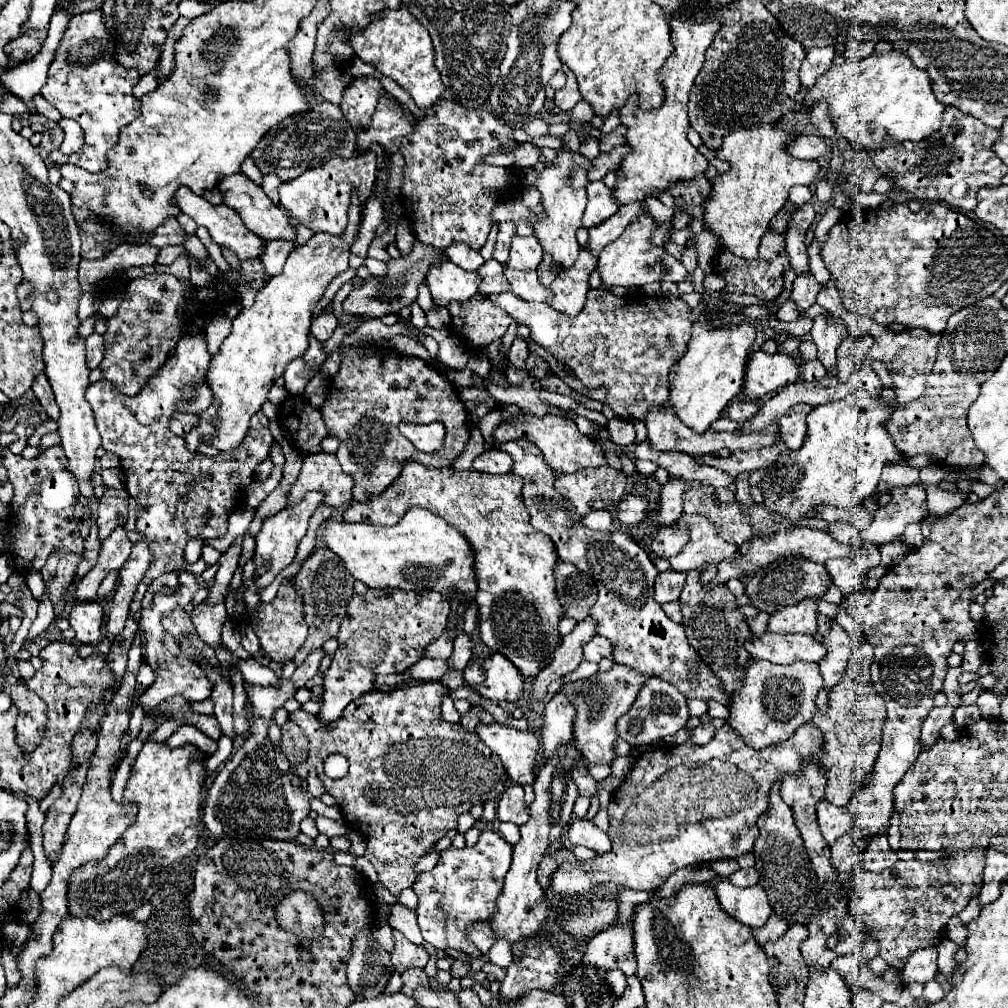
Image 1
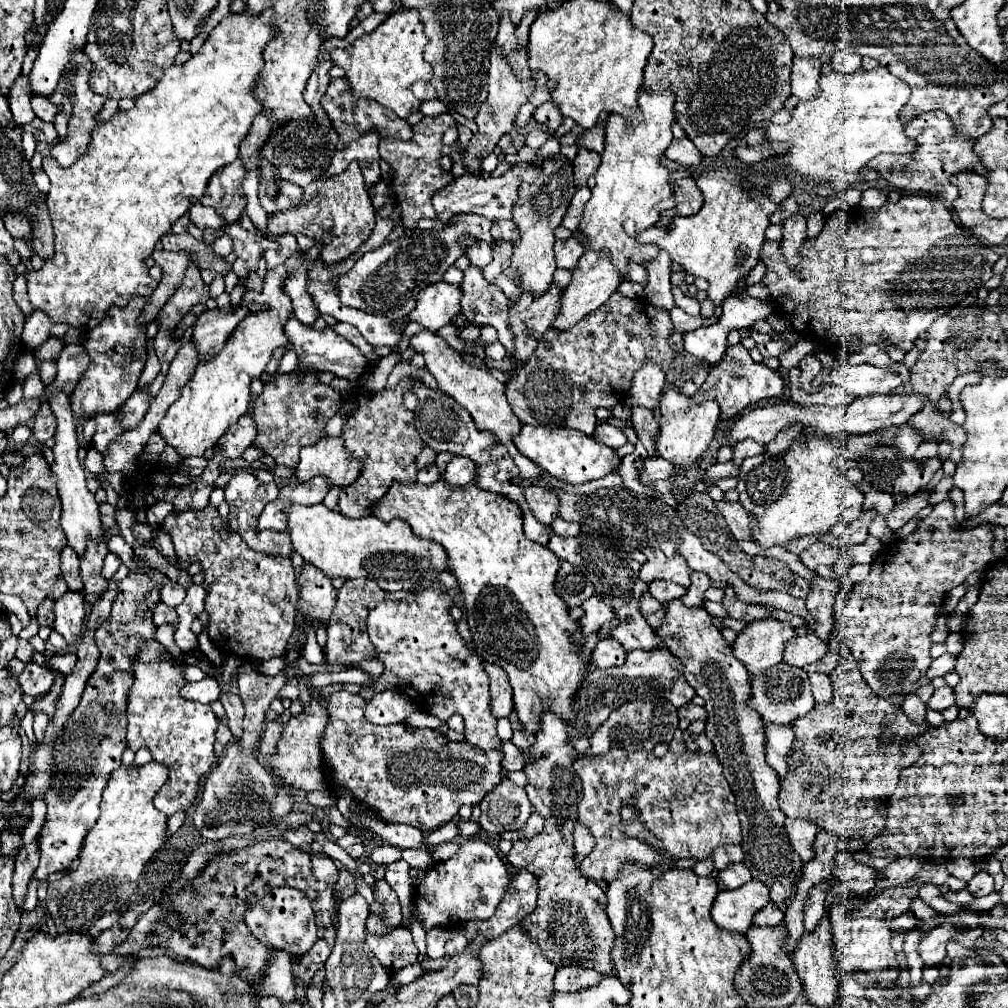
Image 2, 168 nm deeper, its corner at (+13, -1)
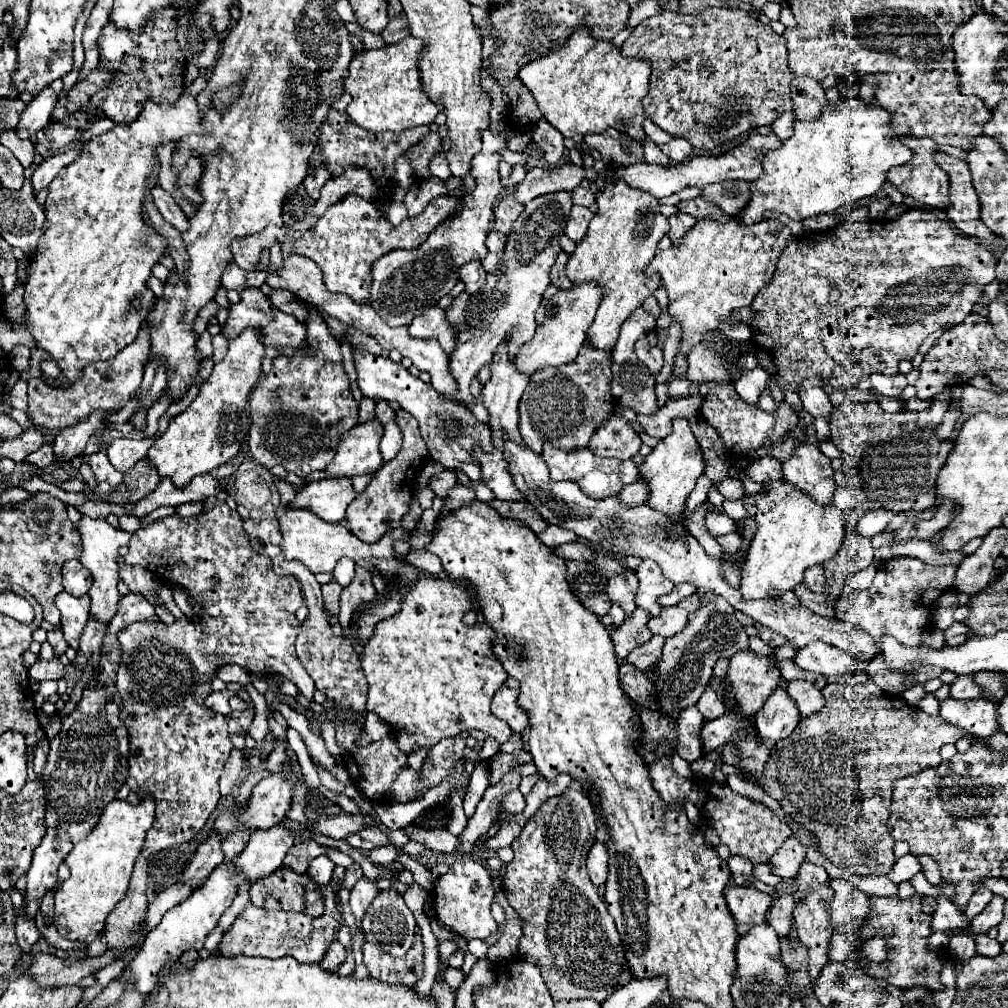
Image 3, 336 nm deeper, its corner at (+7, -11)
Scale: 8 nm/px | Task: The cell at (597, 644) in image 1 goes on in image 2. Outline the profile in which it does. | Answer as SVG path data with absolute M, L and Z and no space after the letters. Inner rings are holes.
M601 639L593 649L593 665L601 669L623 665L625 659L627 659L627 651L615 639Z

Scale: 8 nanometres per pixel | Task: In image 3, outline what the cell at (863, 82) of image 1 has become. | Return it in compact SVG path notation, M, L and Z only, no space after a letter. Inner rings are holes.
M845 97L835 103L827 101L821 117L807 123L795 121L793 135L789 139L783 139L781 147L765 153L763 157L765 173L751 183L753 195L739 221L745 225L757 223L764 219L763 213L767 210L785 213L793 221L803 221L807 217L815 217L821 213L833 213L839 207L855 203L863 197L877 195L877 191L881 189L881 181L885 181L887 169L895 165L905 165L913 157L913 151L909 147L903 147L899 137L889 137L891 121L893 115L883 105L879 105L875 99L867 103L859 97Z

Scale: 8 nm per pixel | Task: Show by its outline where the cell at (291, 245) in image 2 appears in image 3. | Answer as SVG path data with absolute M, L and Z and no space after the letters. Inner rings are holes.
M305 301L299 303L309 309L305 325L307 343L315 347L313 355L295 353L287 359L289 363L285 363L285 355L273 359L271 373L255 385L249 397L249 453L267 469L283 465L287 471L307 477L331 463L339 437L357 425L357 401L349 391L339 341L329 333L325 317Z

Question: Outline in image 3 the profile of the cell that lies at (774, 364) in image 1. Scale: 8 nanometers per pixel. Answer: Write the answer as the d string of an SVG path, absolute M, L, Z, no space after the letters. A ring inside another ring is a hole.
M713 385L709 395L705 397L705 401L701 405L701 415L703 415L703 419L707 419L707 423L711 423L719 431L725 447L731 453L745 453L751 449L771 445L771 443L779 441L789 429L793 429L797 425L797 415L789 407L787 401L779 401L775 413L767 413L757 405L745 403L737 395L733 385Z

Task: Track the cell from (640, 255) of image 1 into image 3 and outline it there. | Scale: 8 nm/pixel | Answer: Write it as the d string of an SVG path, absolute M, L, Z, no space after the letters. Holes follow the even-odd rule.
M585 281L571 289L559 291L551 299L545 299L535 313L537 331L535 331L533 339L529 343L525 343L515 355L517 367L523 373L533 373L547 365L557 367L563 363L571 363L577 357L583 341L587 339L587 331L597 313L597 305L601 305L601 297L603 297L601 285L595 285L593 281Z

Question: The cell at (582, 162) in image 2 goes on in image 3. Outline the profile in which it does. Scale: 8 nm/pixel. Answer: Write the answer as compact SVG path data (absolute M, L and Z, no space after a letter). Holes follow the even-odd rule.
M589 179L581 181L579 187L573 189L573 205L583 205L583 207L589 207L591 211L597 211L595 195L591 193L591 181Z

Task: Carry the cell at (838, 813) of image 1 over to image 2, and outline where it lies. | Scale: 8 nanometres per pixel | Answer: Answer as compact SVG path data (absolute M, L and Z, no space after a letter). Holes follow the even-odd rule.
M785 819L785 829L789 835L789 841L793 845L793 849L799 853L801 861L809 861L813 859L811 855L811 843L815 841L817 835L817 827L811 821L801 821L801 819Z

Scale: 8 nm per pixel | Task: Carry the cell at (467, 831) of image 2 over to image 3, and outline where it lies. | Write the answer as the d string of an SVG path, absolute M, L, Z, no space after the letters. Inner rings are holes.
M407 825L405 835L409 837L409 841L417 841L421 845L425 845L427 849L435 851L435 853L449 853L449 855L457 855L459 851L459 839L455 835L451 835L447 829L423 829L423 827L415 827L415 825Z

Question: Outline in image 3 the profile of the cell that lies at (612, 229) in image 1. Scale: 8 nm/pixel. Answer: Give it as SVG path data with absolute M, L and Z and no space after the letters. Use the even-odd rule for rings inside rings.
M561 251L559 257L557 257L557 261L555 261L555 265L553 265L553 269L551 269L551 281L553 281L555 285L559 285L561 289L573 287L573 281L569 281L569 277L567 277L567 273L565 273L567 259L569 259L569 255L567 255L565 251Z

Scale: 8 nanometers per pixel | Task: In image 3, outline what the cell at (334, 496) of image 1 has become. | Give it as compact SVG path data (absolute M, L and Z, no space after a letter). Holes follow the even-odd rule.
M367 421L355 425L353 433L345 433L337 445L337 455L331 465L325 469L329 477L355 477L355 475L373 475L381 465L379 441L383 435L383 425Z

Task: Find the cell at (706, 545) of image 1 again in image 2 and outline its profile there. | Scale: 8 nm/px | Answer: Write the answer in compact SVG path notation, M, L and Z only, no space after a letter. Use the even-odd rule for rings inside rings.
M645 547L643 553L647 557L647 561L643 563L643 567L639 571L639 579L643 583L649 585L655 579L665 579L665 581L673 581L683 587L691 585L691 581L689 581L691 569L685 565L685 561L681 557L667 559L659 549L653 549L653 547Z

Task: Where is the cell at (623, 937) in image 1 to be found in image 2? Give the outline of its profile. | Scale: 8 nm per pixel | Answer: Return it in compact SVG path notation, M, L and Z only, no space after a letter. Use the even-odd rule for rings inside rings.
M561 967L561 969L557 969L553 987L555 987L555 993L577 993L577 991L597 985L599 979L601 979L601 975L591 969Z

